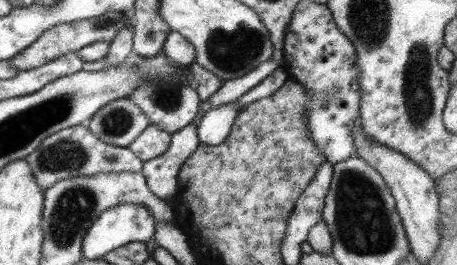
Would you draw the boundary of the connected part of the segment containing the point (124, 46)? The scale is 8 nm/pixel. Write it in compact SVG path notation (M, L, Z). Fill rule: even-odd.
M126 22L126 25L113 37L109 43L107 55L102 59L93 61L92 63L83 62L82 71L100 71L110 66L121 64L126 58L132 57L133 31L131 23Z

